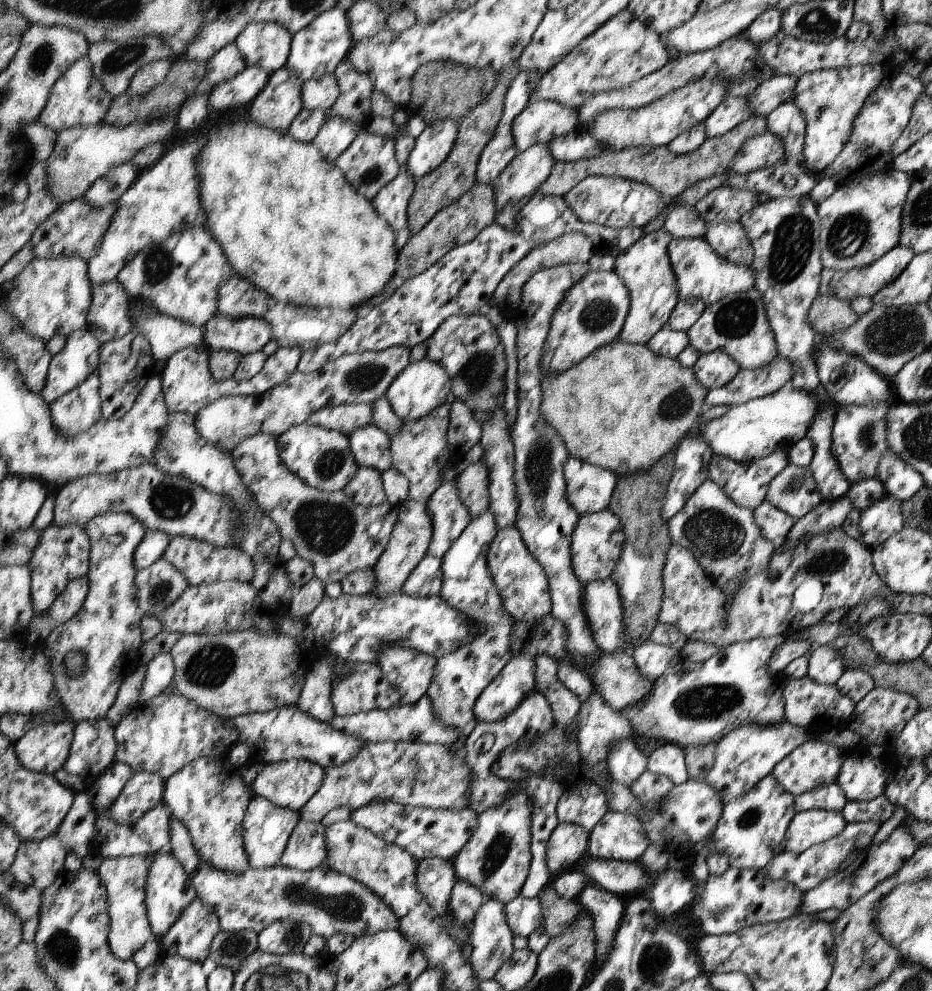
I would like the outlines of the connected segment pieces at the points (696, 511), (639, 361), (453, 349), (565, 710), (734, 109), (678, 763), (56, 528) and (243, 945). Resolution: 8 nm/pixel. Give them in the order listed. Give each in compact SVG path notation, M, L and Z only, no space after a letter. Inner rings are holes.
M709 478L688 497L683 509L670 518L666 532L672 544L693 551L705 573L727 595L735 595L750 577L764 572L776 550L776 545L762 536L753 510L738 506Z
M616 340L605 347L596 350L590 357L586 357L584 361L575 365L569 371L565 371L561 375L555 373L546 373L545 378L541 381L542 394L544 395L542 402L543 417L561 434L570 456L589 462L593 465L604 467L618 476L632 475L646 469L652 469L662 457L676 450L680 442L690 435L690 430L695 426L698 418L702 416L705 398L708 396L708 388L702 384L697 378L696 372L690 367L681 365L681 362L676 359L663 357L662 355L654 354L653 350L646 345L631 345Z
M479 313L450 315L425 340L426 357L445 367L452 378L456 398L465 402L472 411L491 413L504 404L506 355L494 324L493 316Z
M546 655L535 658L535 688L545 695L553 709L553 722L560 728L576 720L580 700L559 679L556 662Z
M726 97L703 122L710 138L722 136L737 124L754 116L748 107L748 97Z
M665 743L656 748L647 758L647 769L666 775L674 785L681 785L691 778L686 764L686 750L677 743Z
M54 523L42 527L41 540L28 564L31 568L31 597L35 616L43 610L48 610L73 578L86 575L88 550L92 550L92 540L85 527Z
M251 930L234 932L220 931L210 947L210 960L217 966L230 967L236 970L246 958L252 956L258 949L258 933Z

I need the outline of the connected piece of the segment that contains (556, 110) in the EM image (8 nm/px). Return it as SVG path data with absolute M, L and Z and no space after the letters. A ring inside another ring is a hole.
M553 101L530 102L529 106L512 123L512 134L518 152L529 149L534 144L548 143L554 137L561 137L579 130L579 116L576 110L562 107Z

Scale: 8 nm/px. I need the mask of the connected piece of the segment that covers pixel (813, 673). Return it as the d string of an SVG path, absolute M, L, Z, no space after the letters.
M831 644L814 645L809 654L808 676L822 685L836 685L844 671L843 659Z

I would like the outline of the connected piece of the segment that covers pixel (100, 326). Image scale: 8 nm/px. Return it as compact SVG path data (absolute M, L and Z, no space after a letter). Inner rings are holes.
M116 278L92 284L93 300L85 328L103 345L124 336L132 327L129 316L130 296Z

